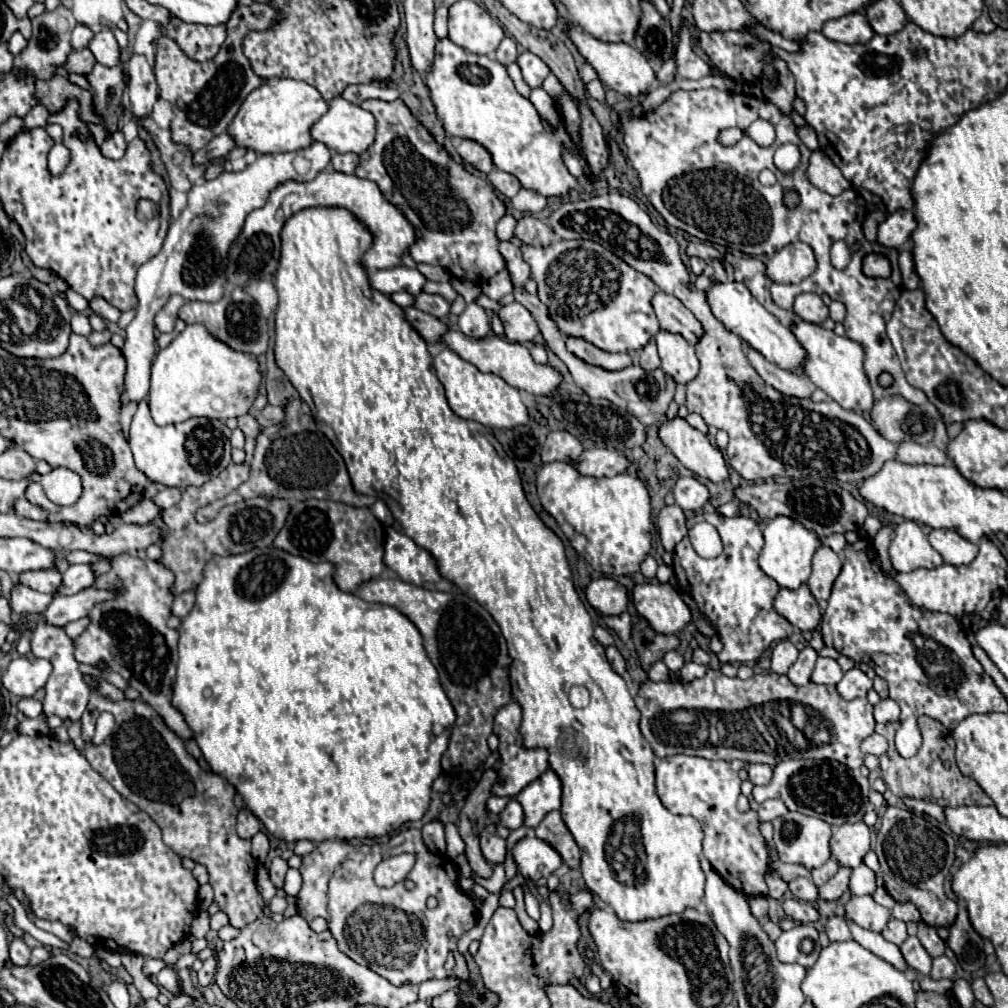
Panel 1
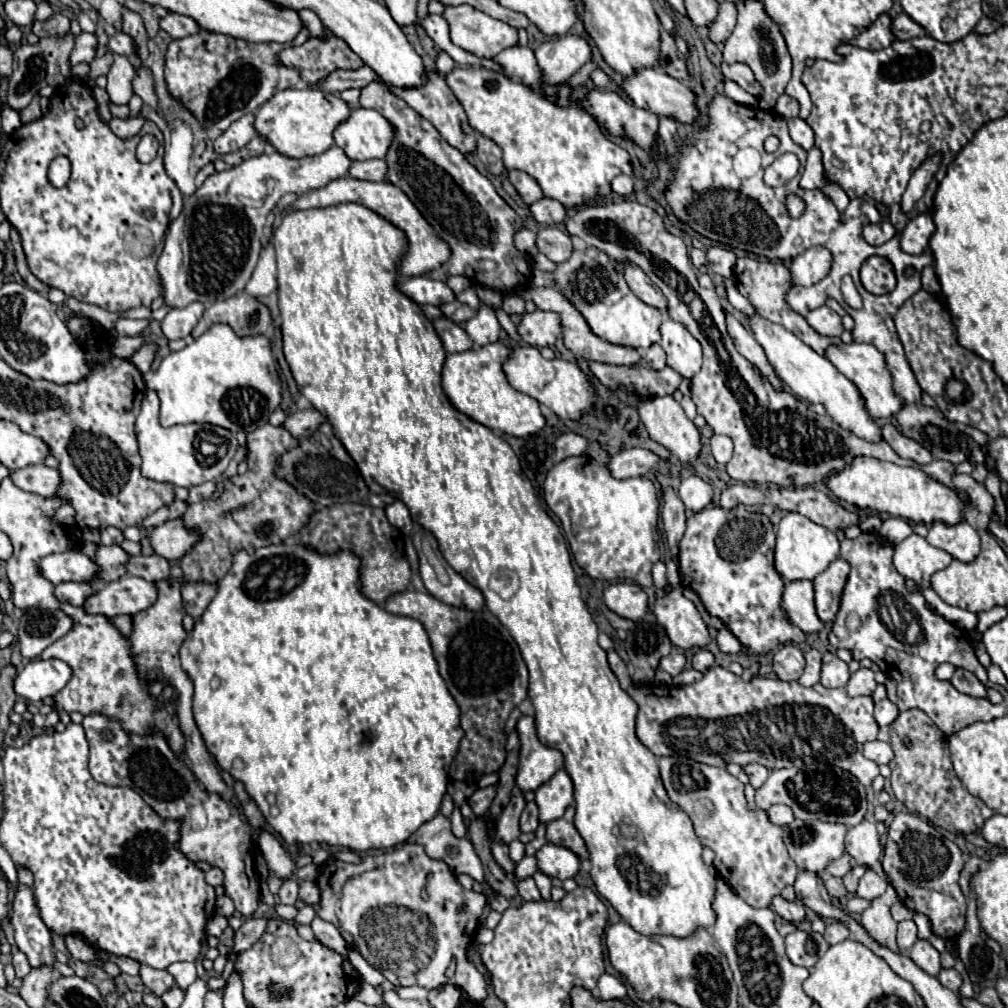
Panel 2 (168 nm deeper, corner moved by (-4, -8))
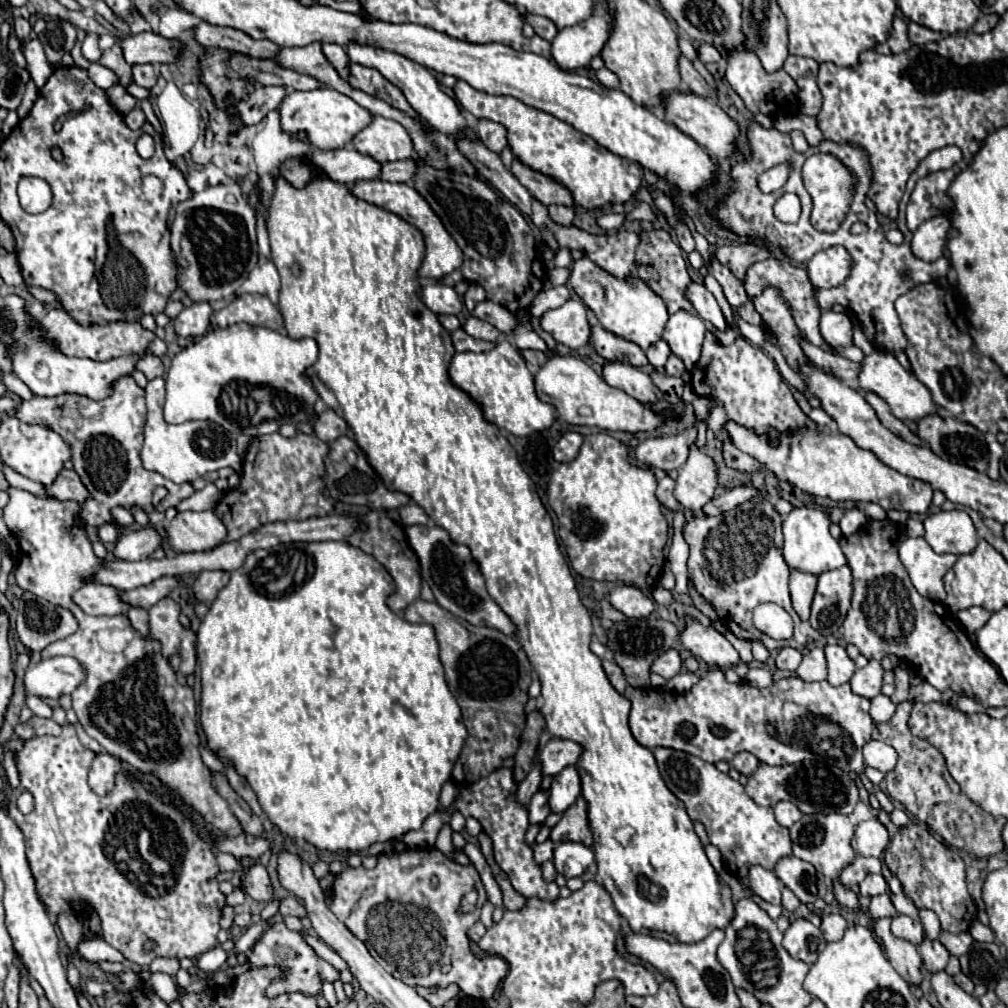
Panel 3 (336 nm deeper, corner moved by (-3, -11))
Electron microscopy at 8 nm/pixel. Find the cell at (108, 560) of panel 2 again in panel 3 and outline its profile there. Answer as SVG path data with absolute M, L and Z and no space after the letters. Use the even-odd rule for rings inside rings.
M148 525L128 535L122 535L116 543L114 555L124 561L140 561L148 559L160 545L162 545L162 535L152 525Z

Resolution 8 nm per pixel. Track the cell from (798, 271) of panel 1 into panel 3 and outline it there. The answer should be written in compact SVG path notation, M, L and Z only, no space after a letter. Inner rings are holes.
M836 245L836 247L830 247L830 249L814 255L806 263L806 267L808 267L810 281L816 287L832 289L832 287L842 285L846 281L846 277L850 275L852 257L844 247Z

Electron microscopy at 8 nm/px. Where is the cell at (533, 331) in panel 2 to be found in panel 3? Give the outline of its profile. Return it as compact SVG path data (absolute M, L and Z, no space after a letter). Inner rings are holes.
M566 301L562 307L552 309L542 315L542 327L562 345L570 349L580 349L590 341L590 321L586 315L586 305L582 301Z

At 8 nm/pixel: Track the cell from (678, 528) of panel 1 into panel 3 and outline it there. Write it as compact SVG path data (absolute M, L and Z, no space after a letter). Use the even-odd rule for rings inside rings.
M662 477L658 481L658 491L656 491L656 497L658 501L668 507L668 509L676 509L678 507L678 501L674 499L674 479L672 477Z

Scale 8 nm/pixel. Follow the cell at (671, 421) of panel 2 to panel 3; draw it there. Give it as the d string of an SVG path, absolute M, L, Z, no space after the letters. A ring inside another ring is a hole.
M606 361L602 365L602 379L610 387L616 387L616 389L632 395L634 399L638 399L642 403L654 403L662 397L660 391L656 389L656 385L650 381L650 377L630 363Z

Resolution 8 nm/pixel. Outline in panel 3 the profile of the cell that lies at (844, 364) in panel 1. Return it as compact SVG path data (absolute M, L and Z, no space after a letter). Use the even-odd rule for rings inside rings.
M874 351L872 355L864 357L860 371L860 387L880 395L890 405L892 413L902 421L920 421L938 411L930 389L922 381L918 381L918 377L912 371L904 369L890 351Z

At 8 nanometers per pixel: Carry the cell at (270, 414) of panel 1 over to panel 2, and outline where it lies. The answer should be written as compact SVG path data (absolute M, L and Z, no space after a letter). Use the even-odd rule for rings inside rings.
M309 408L309 410L303 410L303 412L289 414L283 422L283 428L287 432L291 432L291 436L301 438L301 436L309 436L311 432L315 432L315 428L321 422L323 422L323 416L315 408Z

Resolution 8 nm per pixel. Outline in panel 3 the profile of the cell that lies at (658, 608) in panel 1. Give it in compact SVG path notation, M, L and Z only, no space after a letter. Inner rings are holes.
M692 619L682 623L682 627L684 627L684 633L680 637L680 643L696 659L702 659L706 665L718 667L718 669L736 667L740 663L738 651L716 629L704 627L704 625L700 625L698 621L692 621Z

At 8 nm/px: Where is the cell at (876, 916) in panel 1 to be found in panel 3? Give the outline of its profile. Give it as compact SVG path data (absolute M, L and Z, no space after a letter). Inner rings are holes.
M876 919L874 921L874 933L880 937L886 957L892 963L892 967L900 973L900 977L910 985L922 983L922 957L918 953L918 947L910 941L896 939L890 935L890 919Z

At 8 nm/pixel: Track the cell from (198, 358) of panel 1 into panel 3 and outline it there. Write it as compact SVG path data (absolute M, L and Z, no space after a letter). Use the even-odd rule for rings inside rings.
M248 323L212 329L172 359L166 373L164 419L168 423L208 419L222 425L232 435L246 433L258 437L274 433L282 421L262 421L260 425L252 425L258 403L250 393L254 389L268 389L280 393L280 413L286 415L284 423L306 423L318 415L314 405L320 397L306 377L306 369L314 365L316 359L318 345L314 339L290 339L278 331Z

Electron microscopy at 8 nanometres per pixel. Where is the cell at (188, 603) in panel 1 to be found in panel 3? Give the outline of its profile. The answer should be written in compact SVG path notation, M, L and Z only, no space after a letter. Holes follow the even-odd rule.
M204 571L202 575L198 575L198 579L194 583L196 601L200 601L204 605L212 605L216 595L218 595L218 591L226 585L224 577L228 581L230 573L228 571Z

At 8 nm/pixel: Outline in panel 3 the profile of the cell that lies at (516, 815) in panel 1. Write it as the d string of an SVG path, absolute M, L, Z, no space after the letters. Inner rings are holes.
M540 789L540 791L534 795L534 799L530 801L528 811L530 811L530 823L532 823L532 825L544 823L544 819L550 815L550 807L548 807L548 791Z

